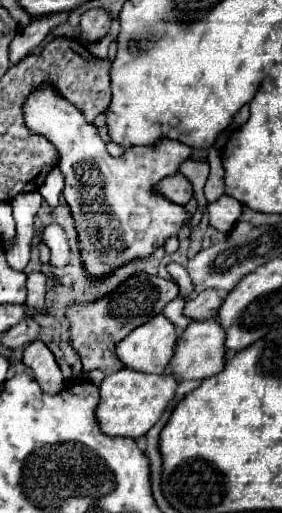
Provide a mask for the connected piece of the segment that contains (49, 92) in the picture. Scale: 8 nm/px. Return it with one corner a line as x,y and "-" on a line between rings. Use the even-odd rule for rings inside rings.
48,82
30,92
24,100
22,114
26,128
50,140
60,154
58,168
66,180
64,198
72,208
80,236
82,260
92,278
108,274
116,266
122,266
138,256
148,256
162,246
166,238
178,236
190,214
186,206
170,202
164,194
156,194
154,188
156,182
166,176
178,174
180,164
190,156
190,148
186,144
160,138
154,146
132,146
124,156
110,156
98,134
98,126
86,122
84,114
80,114
80,110
-
82,176
88,190
84,190
-
100,224
106,224
106,230
98,228

